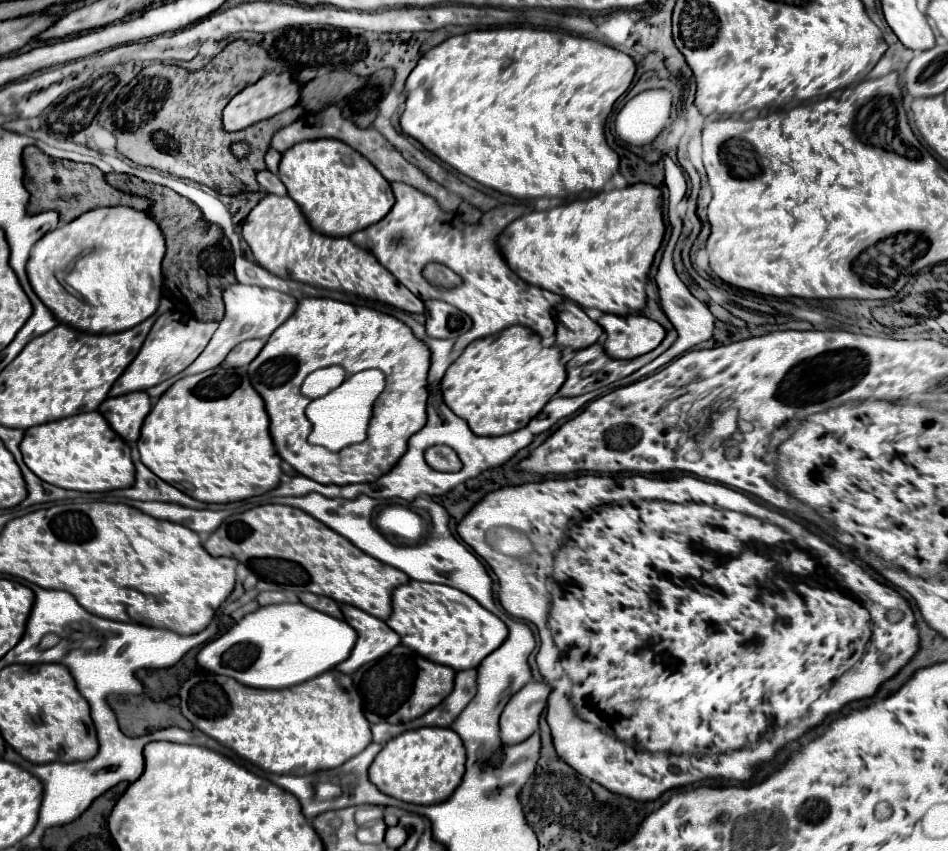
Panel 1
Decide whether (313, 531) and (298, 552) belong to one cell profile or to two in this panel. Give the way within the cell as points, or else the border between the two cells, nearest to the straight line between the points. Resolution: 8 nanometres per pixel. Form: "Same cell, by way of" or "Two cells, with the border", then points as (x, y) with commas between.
Same cell, by way of (310, 543)

